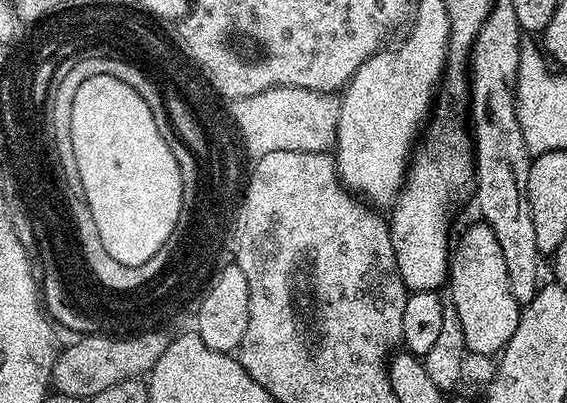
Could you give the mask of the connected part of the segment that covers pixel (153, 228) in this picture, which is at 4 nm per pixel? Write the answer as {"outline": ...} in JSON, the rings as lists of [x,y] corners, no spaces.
{"outline":[[[94,75],[86,78],[74,95],[70,111],[67,136],[72,137],[70,157],[77,163],[85,198],[93,213],[94,224],[101,235],[102,247],[120,264],[146,263],[168,240],[168,229],[177,221],[176,205],[180,205],[180,181],[178,160],[166,145],[162,132],[154,123],[154,116],[146,100],[113,75]]]}

